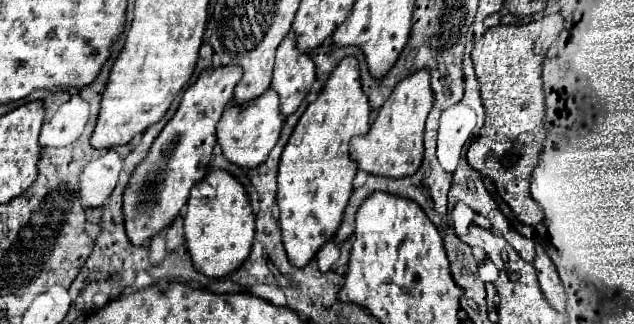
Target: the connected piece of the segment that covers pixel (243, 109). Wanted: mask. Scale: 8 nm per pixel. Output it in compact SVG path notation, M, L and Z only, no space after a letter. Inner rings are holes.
M268 88L262 96L258 96L248 104L242 106L230 104L216 126L216 138L228 162L240 168L256 168L268 158L270 150L276 146L282 124L284 124L284 116L280 114L278 108L278 94L272 88Z

